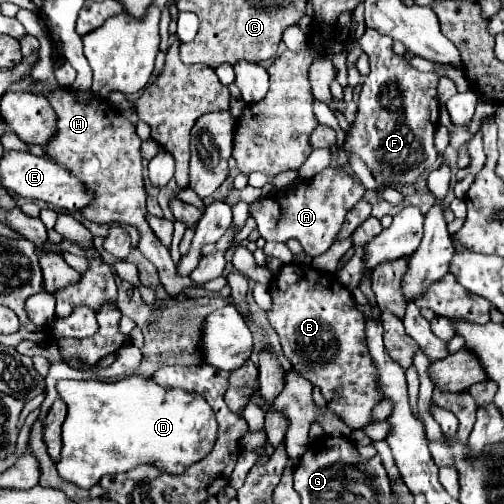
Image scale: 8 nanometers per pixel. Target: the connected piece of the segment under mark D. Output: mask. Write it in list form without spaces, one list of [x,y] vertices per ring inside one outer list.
[[[130,375],[122,381],[70,381],[62,379],[56,383],[60,399],[68,405],[68,417],[62,427],[62,459],[56,469],[66,481],[90,489],[102,475],[130,471],[140,463],[152,463],[168,473],[184,473],[186,467],[204,459],[216,443],[218,421],[212,407],[202,395],[186,393],[182,389],[162,389],[148,377]]]

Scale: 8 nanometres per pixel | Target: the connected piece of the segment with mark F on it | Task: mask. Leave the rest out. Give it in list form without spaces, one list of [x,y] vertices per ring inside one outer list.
[[[366,27],[364,35],[358,39],[358,43],[370,59],[370,73],[362,83],[360,99],[358,99],[358,113],[356,113],[350,129],[346,131],[344,147],[336,147],[334,155],[336,155],[338,167],[342,167],[342,169],[350,167],[350,155],[360,157],[366,163],[366,167],[372,171],[372,177],[378,183],[376,199],[382,199],[382,191],[388,185],[412,185],[438,157],[438,153],[434,149],[436,125],[432,121],[432,109],[434,109],[434,119],[438,119],[438,99],[436,99],[438,75],[422,73],[422,71],[410,67],[402,55],[394,55],[388,49],[388,39],[370,27]]]

